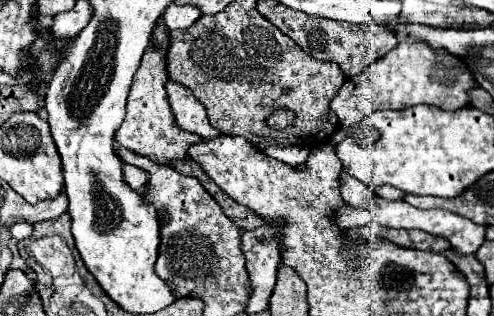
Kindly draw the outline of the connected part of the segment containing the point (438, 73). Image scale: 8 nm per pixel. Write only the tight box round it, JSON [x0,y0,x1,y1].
[329,40,475,126]

